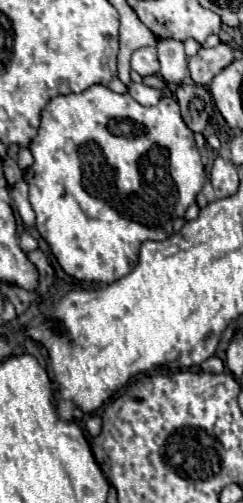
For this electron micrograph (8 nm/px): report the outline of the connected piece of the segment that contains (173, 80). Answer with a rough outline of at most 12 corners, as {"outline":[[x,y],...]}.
{"outline":[[158,41],[160,75],[180,85],[188,71],[184,43]]}

